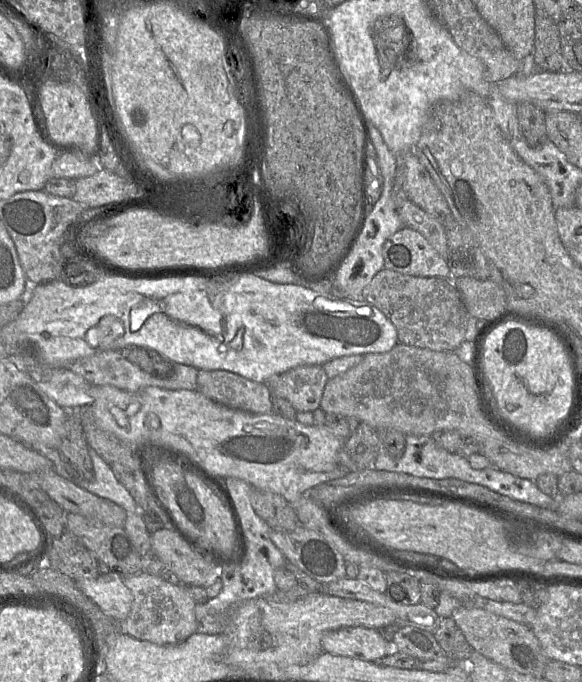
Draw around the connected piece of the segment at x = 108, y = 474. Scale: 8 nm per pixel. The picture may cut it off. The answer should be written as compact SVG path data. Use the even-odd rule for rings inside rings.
M89 448L89 455L94 468L94 477L90 481L74 482L88 492L114 502L127 512L138 512L137 503L116 479L110 465L92 448Z

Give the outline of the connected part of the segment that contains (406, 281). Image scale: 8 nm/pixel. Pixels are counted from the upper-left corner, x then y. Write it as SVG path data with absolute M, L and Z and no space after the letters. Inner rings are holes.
M384 268L363 289L362 297L392 322L399 343L438 352L454 352L465 340L470 316L454 279L416 277Z

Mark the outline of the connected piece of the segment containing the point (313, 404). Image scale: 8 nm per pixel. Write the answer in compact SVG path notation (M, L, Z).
M302 365L275 375L267 385L273 396L288 400L297 412L313 412L320 407L327 381L321 365Z

